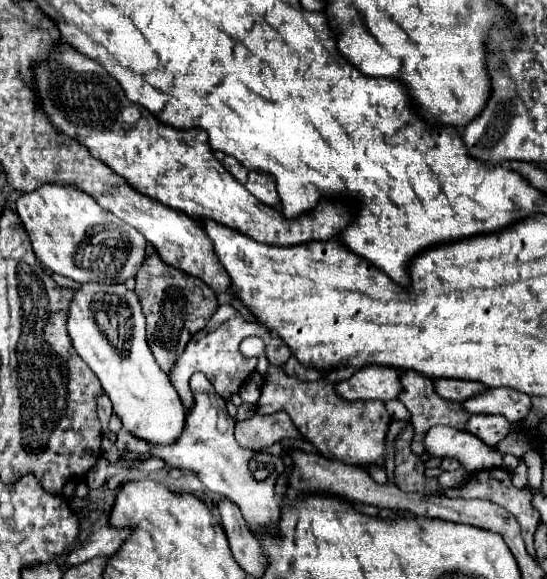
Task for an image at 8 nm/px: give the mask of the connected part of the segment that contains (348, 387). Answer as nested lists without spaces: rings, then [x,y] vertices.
[[[367,365],[353,373],[351,379],[337,383],[335,391],[351,401],[391,401],[401,391],[401,371],[385,365]]]

